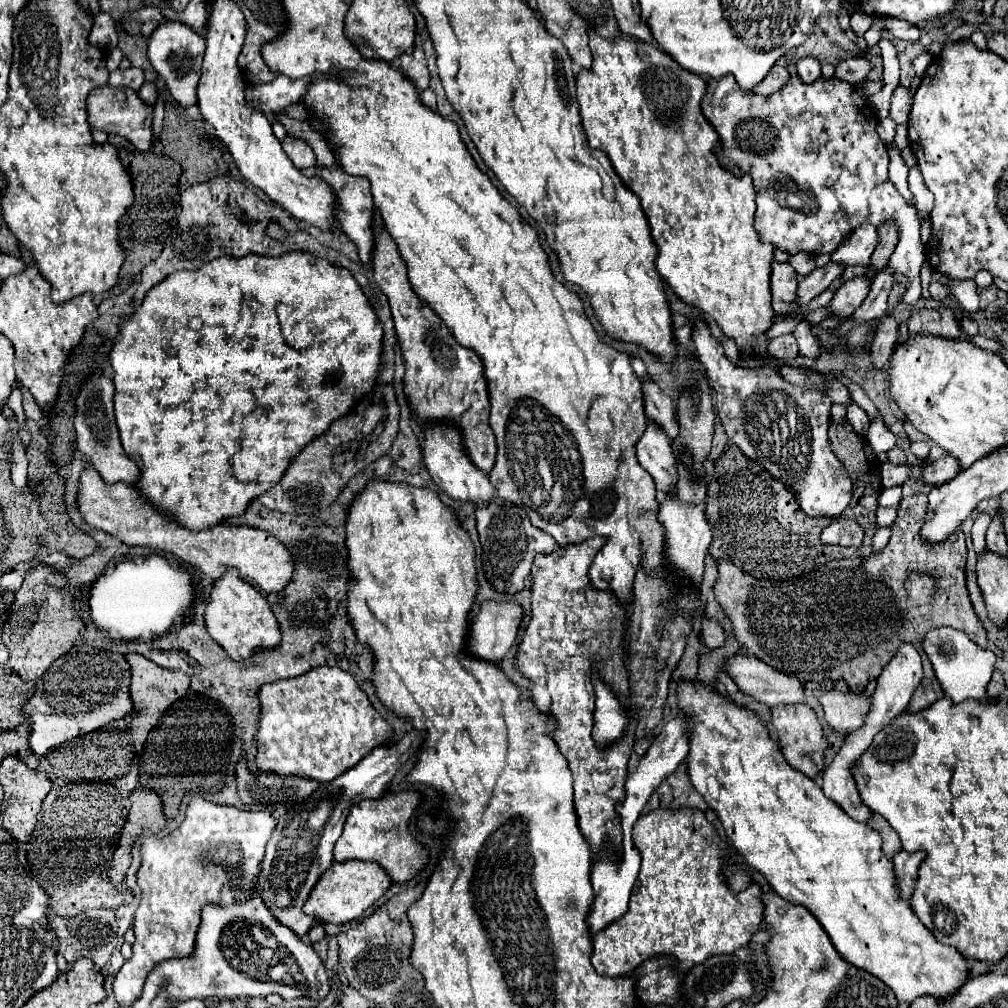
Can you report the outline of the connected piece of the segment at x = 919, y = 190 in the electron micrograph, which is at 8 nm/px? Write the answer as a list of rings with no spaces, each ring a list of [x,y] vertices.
[[[914,165],[914,167],[910,169],[908,183],[910,183],[912,195],[916,197],[916,209],[920,209],[922,213],[930,213],[930,211],[932,211],[932,205],[934,205],[934,195],[932,195],[932,191],[926,187],[918,165]]]

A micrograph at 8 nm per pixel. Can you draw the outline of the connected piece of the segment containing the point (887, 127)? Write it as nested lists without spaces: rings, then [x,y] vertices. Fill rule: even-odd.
[[[890,117],[880,119],[880,123],[878,123],[876,131],[878,131],[880,139],[888,145],[888,143],[892,143],[892,139],[894,139],[894,135],[896,135],[896,123],[894,123]]]

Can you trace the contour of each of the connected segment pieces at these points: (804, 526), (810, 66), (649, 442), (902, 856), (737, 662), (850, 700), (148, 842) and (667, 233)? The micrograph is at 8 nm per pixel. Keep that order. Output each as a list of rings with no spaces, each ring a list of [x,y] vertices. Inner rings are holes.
[[[728,443],[724,453],[714,461],[714,473],[708,483],[708,497],[706,497],[706,517],[710,529],[718,533],[712,537],[710,553],[714,559],[728,559],[736,563],[744,573],[756,579],[770,579],[770,581],[786,581],[794,579],[802,573],[818,569],[820,565],[842,559],[842,557],[860,557],[870,555],[872,547],[870,541],[876,533],[876,509],[878,509],[878,495],[882,491],[880,485],[854,485],[858,501],[850,505],[860,505],[860,525],[864,527],[864,541],[862,547],[840,547],[840,545],[826,545],[820,539],[822,529],[830,523],[828,517],[808,517],[800,513],[800,501],[796,501],[796,493],[788,489],[782,481],[776,481],[762,465],[756,465],[752,459],[744,457],[736,445]],[[730,531],[746,531],[746,537],[724,537]]]
[[[804,57],[798,61],[798,77],[804,83],[812,83],[816,79],[820,79],[820,63],[814,57]]]
[[[648,421],[646,431],[636,441],[636,451],[640,465],[652,475],[656,489],[668,493],[676,481],[676,461],[668,437],[664,437],[664,429]]]
[[[898,851],[892,859],[894,863],[894,873],[896,873],[896,887],[900,893],[900,899],[910,899],[914,885],[916,885],[916,875],[918,875],[918,865],[924,859],[924,853],[908,853],[908,851]]]
[[[736,653],[728,657],[726,673],[742,693],[770,707],[782,703],[804,703],[802,683],[794,675],[786,675],[770,665],[762,665],[760,659],[748,653]]]
[[[822,689],[818,701],[830,729],[838,737],[846,737],[846,733],[864,725],[864,713],[868,713],[868,701],[872,701],[872,695],[866,695],[866,691]]]
[[[192,797],[186,817],[176,831],[160,839],[148,837],[142,841],[142,865],[136,873],[142,889],[142,899],[134,915],[136,941],[132,957],[122,965],[112,983],[120,1007],[132,1005],[156,963],[192,953],[202,905],[228,905],[236,897],[244,901],[254,887],[258,865],[274,827],[276,819],[266,809],[240,809]]]
[[[590,29],[588,37],[594,61],[590,69],[582,69],[576,75],[582,127],[588,145],[604,151],[622,183],[640,197],[652,239],[658,247],[658,273],[672,285],[684,303],[708,313],[740,349],[752,349],[756,355],[764,357],[768,339],[762,333],[770,329],[774,317],[770,305],[772,245],[762,243],[754,229],[756,203],[752,177],[736,177],[720,165],[714,153],[718,133],[700,109],[706,81],[700,75],[680,69],[680,65],[660,51],[654,41],[638,41],[628,35],[602,39]]]

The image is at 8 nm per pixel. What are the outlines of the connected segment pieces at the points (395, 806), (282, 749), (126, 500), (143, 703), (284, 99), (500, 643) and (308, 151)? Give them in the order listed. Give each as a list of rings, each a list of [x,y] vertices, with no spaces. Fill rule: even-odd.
[[[416,791],[386,793],[376,801],[358,801],[348,813],[344,831],[334,845],[334,861],[376,861],[392,881],[410,881],[428,861],[428,851],[420,847],[408,831],[408,821],[418,801],[420,795]]]
[[[324,665],[310,669],[308,673],[294,679],[266,683],[258,689],[258,701],[260,721],[256,733],[256,765],[260,771],[274,771],[284,777],[298,775],[316,779],[320,783],[328,783],[340,773],[348,771],[352,765],[356,765],[356,761],[368,755],[374,747],[386,743],[392,735],[390,723],[386,723],[380,717],[380,713],[372,707],[366,693],[358,687],[352,675],[336,667]]]
[[[86,463],[80,473],[78,481],[78,495],[76,495],[78,511],[82,519],[112,537],[118,537],[126,545],[138,547],[152,547],[156,551],[172,553],[182,561],[198,567],[204,575],[218,579],[228,567],[236,567],[240,577],[254,585],[262,593],[276,593],[286,587],[292,577],[292,557],[286,547],[268,531],[260,531],[256,527],[234,527],[226,523],[218,523],[210,529],[192,531],[176,521],[166,519],[158,511],[154,511],[134,489],[126,483],[108,485],[96,469]]]
[[[128,653],[124,655],[130,669],[130,697],[134,705],[134,715],[146,719],[160,719],[162,713],[188,691],[188,677],[182,671],[168,671],[156,663],[144,659],[142,655]]]
[[[276,75],[274,81],[264,83],[264,85],[248,85],[246,89],[246,101],[270,115],[270,113],[278,113],[284,107],[288,107],[290,103],[300,101],[300,97],[308,91],[310,85],[310,77],[302,77],[302,79],[290,79],[286,75]]]
[[[484,601],[470,625],[468,653],[498,663],[516,641],[522,615],[518,601]]]
[[[288,135],[288,137],[282,141],[282,147],[284,147],[286,155],[292,159],[292,163],[294,163],[298,169],[308,169],[308,167],[314,167],[314,165],[316,165],[314,151],[312,151],[312,147],[310,147],[304,139],[298,139],[298,137]]]

